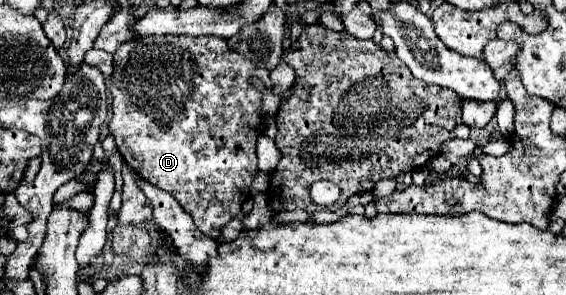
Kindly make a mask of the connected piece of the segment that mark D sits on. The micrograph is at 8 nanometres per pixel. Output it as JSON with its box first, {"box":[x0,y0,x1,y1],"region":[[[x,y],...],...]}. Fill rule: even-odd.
{"box":[109,34,271,240],"region":[[[167,34],[135,38],[123,42],[113,56],[115,70],[109,84],[113,96],[113,118],[109,122],[109,130],[115,136],[117,150],[129,168],[157,188],[169,190],[183,210],[193,216],[195,226],[217,240],[223,226],[241,212],[241,204],[249,198],[249,188],[257,174],[255,144],[257,136],[263,134],[263,118],[261,92],[251,80],[257,78],[263,86],[271,86],[267,76],[269,72],[257,68],[253,62],[247,62],[247,58],[229,50],[227,40],[215,36]]]}

